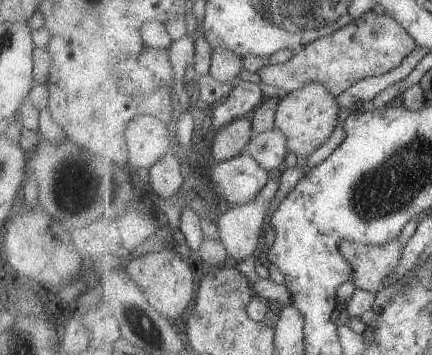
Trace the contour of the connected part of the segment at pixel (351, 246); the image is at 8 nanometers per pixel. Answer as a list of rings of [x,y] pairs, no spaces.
[[[399,239],[383,246],[345,241],[340,249],[353,266],[353,280],[358,288],[376,293],[399,264],[405,245]]]

